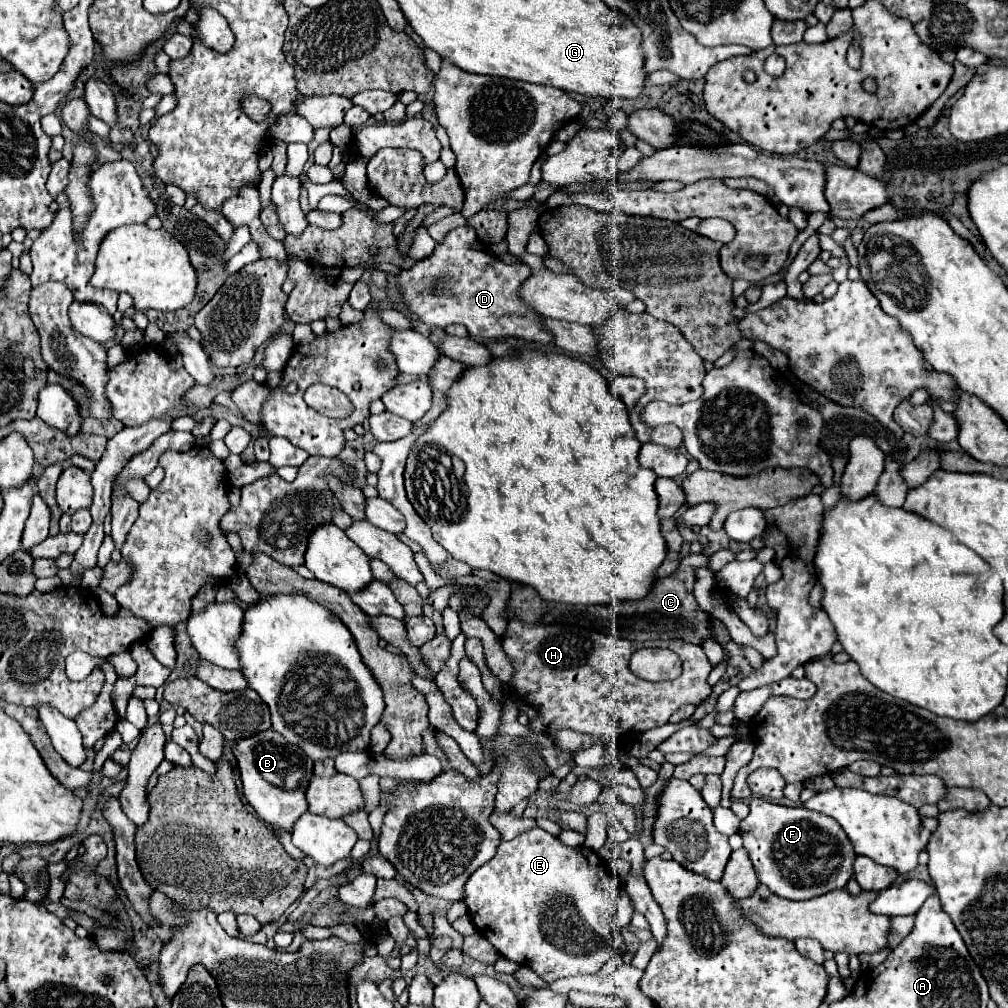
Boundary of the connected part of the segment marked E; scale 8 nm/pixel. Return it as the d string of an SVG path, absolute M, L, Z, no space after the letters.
M535 827L513 841L503 841L497 855L467 879L461 901L477 931L499 951L499 955L531 967L543 981L553 983L561 977L597 973L611 957L623 953L625 945L613 937L609 947L611 929L605 929L615 919L617 897L617 877L613 873L609 875L609 867L595 851L587 847L565 847L557 837Z

